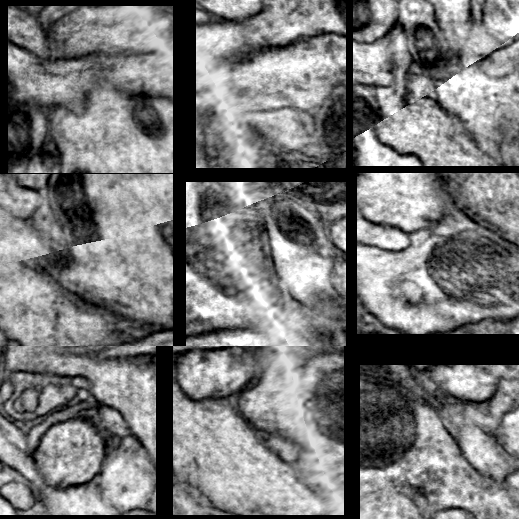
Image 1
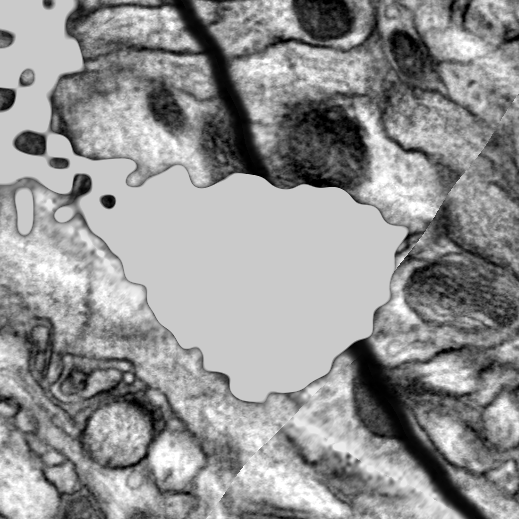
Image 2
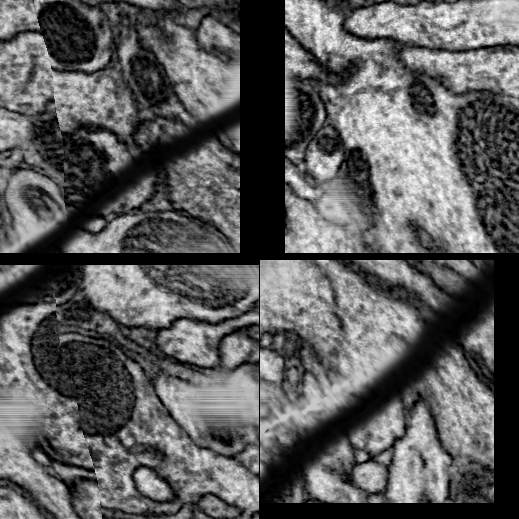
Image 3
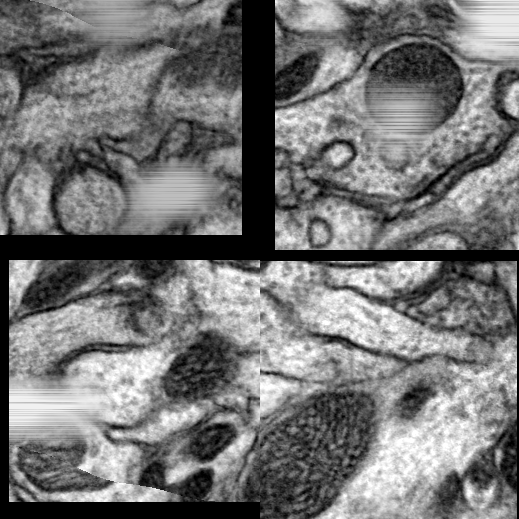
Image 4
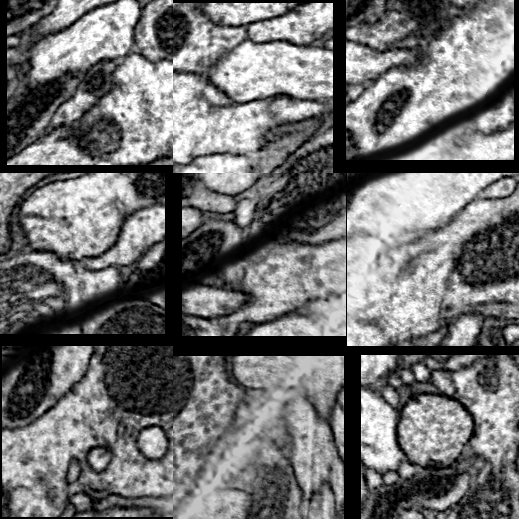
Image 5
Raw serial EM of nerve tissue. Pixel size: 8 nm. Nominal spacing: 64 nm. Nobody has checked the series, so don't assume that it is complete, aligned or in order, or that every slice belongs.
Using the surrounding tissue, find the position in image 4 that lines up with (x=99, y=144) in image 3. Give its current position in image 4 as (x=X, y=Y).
(x=196, y=331)

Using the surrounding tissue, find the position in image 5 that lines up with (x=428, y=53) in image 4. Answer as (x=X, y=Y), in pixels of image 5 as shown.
(x=142, y=316)

